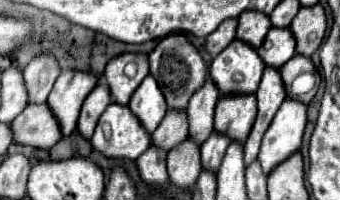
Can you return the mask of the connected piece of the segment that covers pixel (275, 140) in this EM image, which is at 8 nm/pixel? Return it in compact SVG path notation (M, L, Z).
M286 98L276 112L270 128L264 134L258 162L266 176L274 166L300 150L302 134L306 126L306 106L294 98Z

